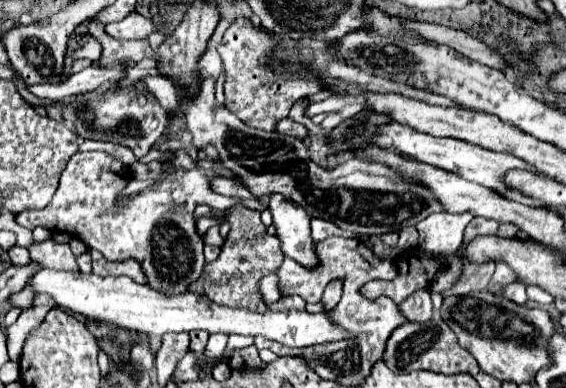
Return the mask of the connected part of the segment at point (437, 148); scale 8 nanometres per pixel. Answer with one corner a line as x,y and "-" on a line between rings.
389,123
389,125
379,127
379,135
389,135
393,139
393,149
397,149
397,153
411,155
417,161
425,161
427,165
437,165
439,169
449,169
451,173
457,173
457,175
465,177
467,181
485,185
487,189
493,189
495,193
501,193
511,201
543,209
541,201
533,201
533,197
525,197
519,189
513,189
513,187
505,185
505,173
511,171
511,169
523,169
523,171
537,173
537,169
533,169
533,165
529,165
527,161
521,161
519,157
513,157
511,153
489,151
489,149
481,149
481,147
477,147
473,143
467,143
467,141
443,139
443,137
427,135
427,133
417,133
415,129
409,129
407,125
401,125
401,123

